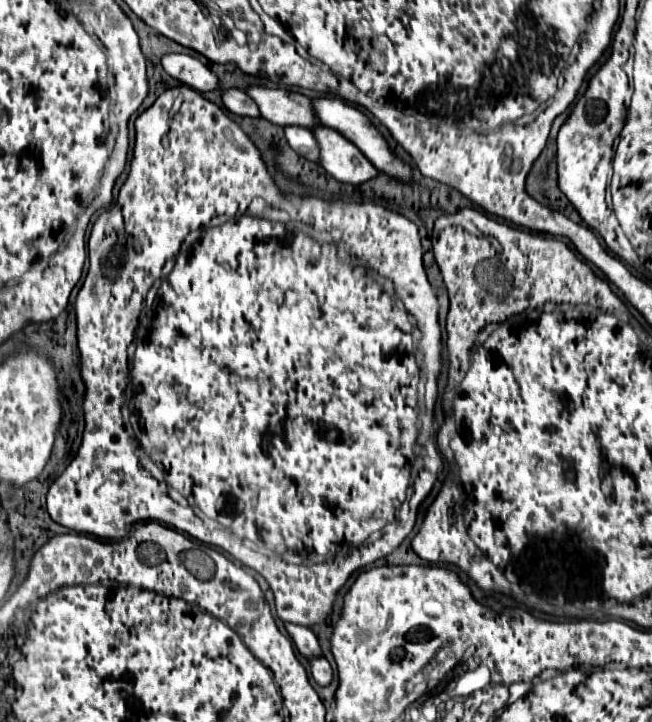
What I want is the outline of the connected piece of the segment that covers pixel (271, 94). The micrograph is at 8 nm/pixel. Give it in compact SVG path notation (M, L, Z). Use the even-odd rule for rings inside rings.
M251 85L245 91L257 103L261 117L279 127L299 123L301 127L311 129L313 125L317 125L315 113L311 111L311 101L301 93L261 85Z

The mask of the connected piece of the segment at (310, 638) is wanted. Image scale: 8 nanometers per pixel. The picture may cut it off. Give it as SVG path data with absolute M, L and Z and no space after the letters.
M285 623L285 629L289 631L295 647L299 649L299 653L303 657L311 657L311 655L321 655L321 647L319 641L315 637L315 633L309 627L303 625L295 625L295 623Z

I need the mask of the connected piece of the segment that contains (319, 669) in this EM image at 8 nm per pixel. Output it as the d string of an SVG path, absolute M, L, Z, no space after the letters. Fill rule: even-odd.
M311 657L309 665L311 665L311 675L319 685L329 685L331 683L333 671L331 671L331 665L325 657Z

